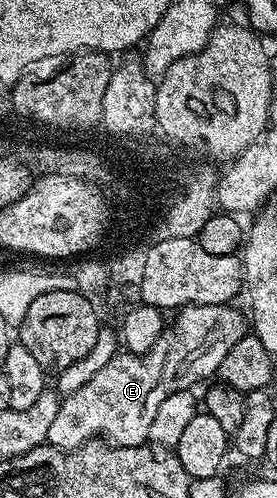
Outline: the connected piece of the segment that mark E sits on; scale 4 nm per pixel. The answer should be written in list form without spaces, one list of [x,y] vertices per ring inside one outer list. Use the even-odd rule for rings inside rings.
[[[204,304],[203,306],[184,306],[173,315],[174,323],[167,325],[162,334],[152,344],[152,348],[146,354],[132,354],[119,352],[105,364],[96,376],[88,380],[86,384],[74,394],[65,395],[61,399],[56,420],[48,428],[46,442],[55,446],[58,450],[75,450],[83,446],[85,442],[97,439],[101,436],[105,441],[115,446],[141,446],[149,439],[152,420],[156,420],[156,411],[172,392],[180,392],[197,387],[197,382],[210,378],[222,369],[224,356],[236,344],[236,340],[244,337],[248,330],[248,322],[242,319],[238,310],[227,304]]]

